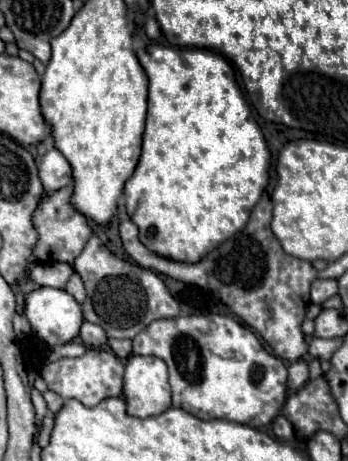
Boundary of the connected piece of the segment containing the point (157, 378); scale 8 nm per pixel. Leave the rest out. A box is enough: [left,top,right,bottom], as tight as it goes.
[121,357,171,417]

